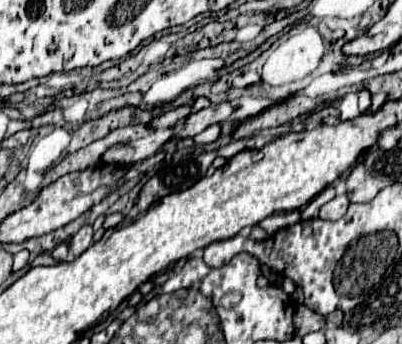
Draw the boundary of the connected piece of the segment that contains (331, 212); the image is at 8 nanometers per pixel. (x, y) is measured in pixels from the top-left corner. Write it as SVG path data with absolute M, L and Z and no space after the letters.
M337 195L335 199L331 199L329 203L325 203L325 205L321 207L319 219L329 219L329 221L341 219L341 217L347 213L347 207L349 207L347 195Z

